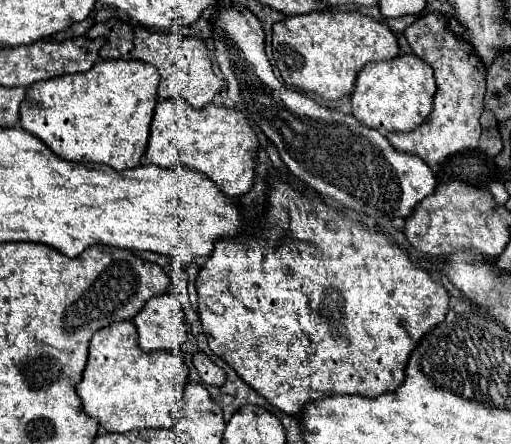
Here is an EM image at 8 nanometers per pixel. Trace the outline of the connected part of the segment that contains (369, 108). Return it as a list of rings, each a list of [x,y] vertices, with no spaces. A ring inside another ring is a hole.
[[[403,54],[393,60],[381,60],[367,64],[355,82],[355,90],[351,94],[353,116],[381,134],[385,132],[409,132],[417,128],[433,108],[435,94],[435,78],[433,68],[417,58],[415,54]]]

